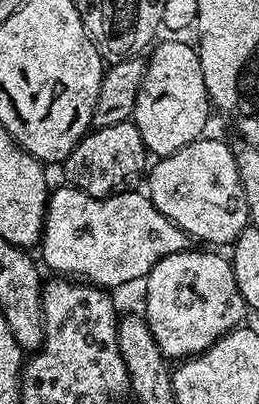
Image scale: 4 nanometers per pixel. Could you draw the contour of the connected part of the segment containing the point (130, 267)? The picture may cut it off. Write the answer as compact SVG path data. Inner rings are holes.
M60 185L60 190L52 189L47 200L47 215L43 221L42 265L55 270L56 275L70 276L92 286L127 286L130 282L146 279L147 273L165 256L173 256L182 250L190 250L193 239L186 234L169 216L165 216L143 192L114 194L108 198L94 198L81 192L76 186Z

